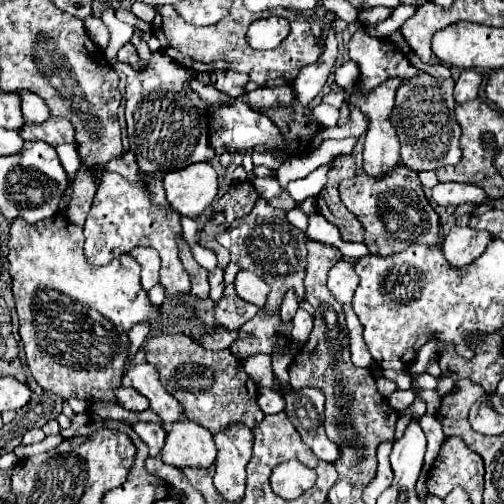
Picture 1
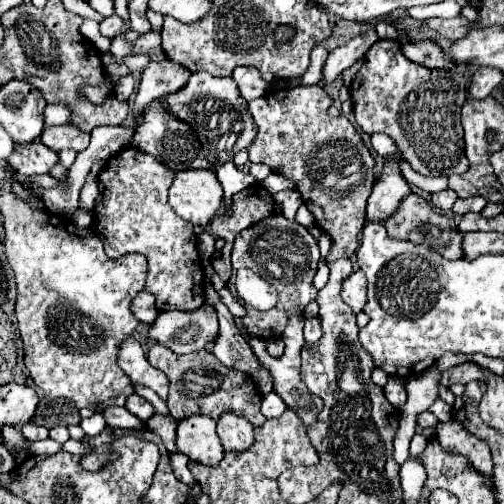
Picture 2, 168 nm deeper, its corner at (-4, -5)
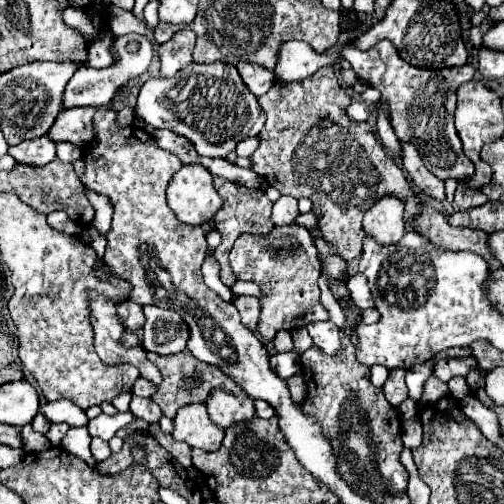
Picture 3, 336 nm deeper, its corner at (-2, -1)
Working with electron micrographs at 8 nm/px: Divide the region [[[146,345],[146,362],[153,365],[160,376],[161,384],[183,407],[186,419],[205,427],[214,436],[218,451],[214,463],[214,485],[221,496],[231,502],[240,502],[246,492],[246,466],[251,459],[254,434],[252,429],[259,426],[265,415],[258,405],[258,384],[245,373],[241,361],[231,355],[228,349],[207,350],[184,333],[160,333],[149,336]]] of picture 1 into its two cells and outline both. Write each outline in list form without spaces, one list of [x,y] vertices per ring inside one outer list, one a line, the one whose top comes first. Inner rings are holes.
[[[160,333],[149,336],[146,345],[146,362],[153,365],[160,376],[161,384],[183,407],[186,419],[205,427],[213,436],[231,425],[244,425],[250,429],[259,426],[265,415],[258,405],[258,384],[245,373],[241,361],[231,355],[228,349],[207,350],[184,333]]]
[[[231,425],[214,436],[218,451],[214,485],[221,496],[240,502],[246,492],[246,466],[251,459],[254,434],[244,425]]]

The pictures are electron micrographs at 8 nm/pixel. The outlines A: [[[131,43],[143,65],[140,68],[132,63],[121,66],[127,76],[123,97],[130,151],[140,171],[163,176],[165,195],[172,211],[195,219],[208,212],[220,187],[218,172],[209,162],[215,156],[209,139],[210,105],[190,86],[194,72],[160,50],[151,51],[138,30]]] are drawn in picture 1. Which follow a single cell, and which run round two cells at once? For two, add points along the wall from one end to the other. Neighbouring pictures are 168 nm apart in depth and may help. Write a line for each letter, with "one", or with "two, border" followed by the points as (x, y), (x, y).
A: two, border (208, 161), (190, 163), (171, 170), (163, 176)

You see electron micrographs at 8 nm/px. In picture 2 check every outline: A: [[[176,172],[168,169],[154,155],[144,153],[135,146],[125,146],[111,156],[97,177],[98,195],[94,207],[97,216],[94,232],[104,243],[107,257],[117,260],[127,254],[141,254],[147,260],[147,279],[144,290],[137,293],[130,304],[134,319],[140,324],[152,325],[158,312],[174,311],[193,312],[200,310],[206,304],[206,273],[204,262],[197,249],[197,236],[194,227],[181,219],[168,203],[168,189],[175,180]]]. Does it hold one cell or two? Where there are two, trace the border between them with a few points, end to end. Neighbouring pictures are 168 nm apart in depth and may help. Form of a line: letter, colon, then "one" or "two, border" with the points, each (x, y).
A: two, border (144, 290), (153, 295), (154, 307), (158, 311)

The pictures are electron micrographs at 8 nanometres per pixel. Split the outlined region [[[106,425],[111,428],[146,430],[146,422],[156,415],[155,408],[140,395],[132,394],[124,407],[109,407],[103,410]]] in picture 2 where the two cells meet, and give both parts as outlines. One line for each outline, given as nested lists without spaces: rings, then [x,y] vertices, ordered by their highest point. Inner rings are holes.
[[[137,394],[129,395],[126,399],[126,405],[124,406],[132,415],[141,419],[144,423],[146,423],[150,417],[156,415],[153,405]]]
[[[109,407],[103,410],[103,418],[105,418],[106,425],[111,428],[120,429],[134,429],[134,430],[146,430],[146,424],[132,415],[129,410],[124,407]]]

